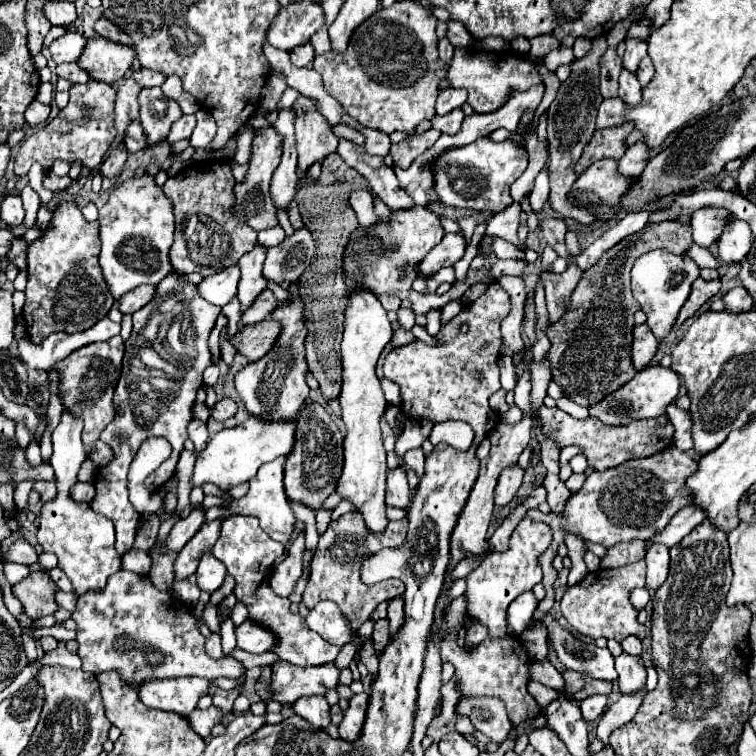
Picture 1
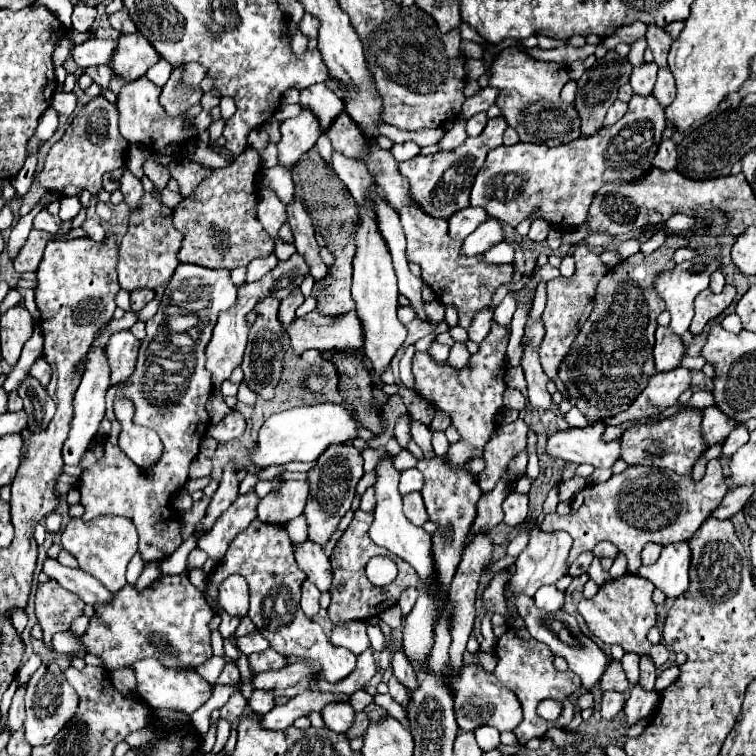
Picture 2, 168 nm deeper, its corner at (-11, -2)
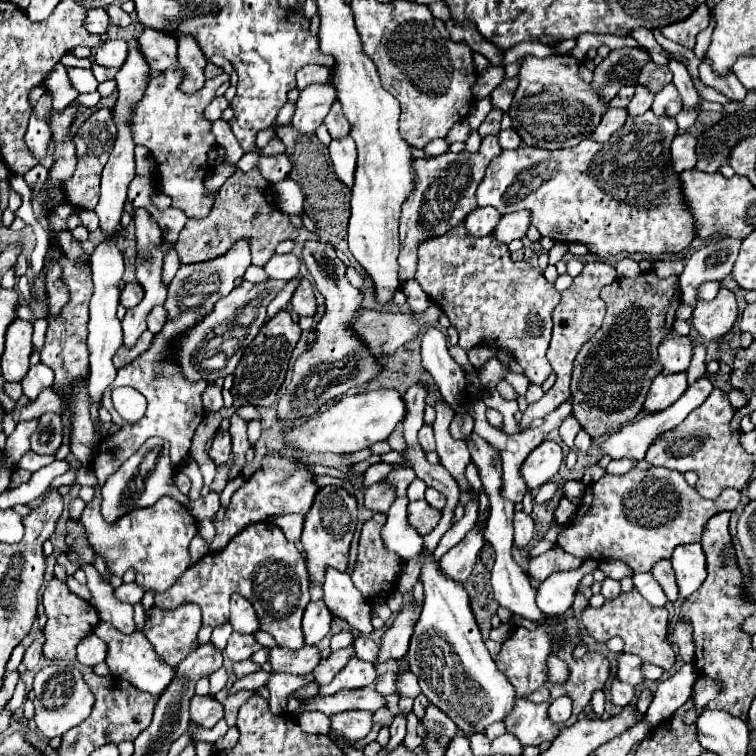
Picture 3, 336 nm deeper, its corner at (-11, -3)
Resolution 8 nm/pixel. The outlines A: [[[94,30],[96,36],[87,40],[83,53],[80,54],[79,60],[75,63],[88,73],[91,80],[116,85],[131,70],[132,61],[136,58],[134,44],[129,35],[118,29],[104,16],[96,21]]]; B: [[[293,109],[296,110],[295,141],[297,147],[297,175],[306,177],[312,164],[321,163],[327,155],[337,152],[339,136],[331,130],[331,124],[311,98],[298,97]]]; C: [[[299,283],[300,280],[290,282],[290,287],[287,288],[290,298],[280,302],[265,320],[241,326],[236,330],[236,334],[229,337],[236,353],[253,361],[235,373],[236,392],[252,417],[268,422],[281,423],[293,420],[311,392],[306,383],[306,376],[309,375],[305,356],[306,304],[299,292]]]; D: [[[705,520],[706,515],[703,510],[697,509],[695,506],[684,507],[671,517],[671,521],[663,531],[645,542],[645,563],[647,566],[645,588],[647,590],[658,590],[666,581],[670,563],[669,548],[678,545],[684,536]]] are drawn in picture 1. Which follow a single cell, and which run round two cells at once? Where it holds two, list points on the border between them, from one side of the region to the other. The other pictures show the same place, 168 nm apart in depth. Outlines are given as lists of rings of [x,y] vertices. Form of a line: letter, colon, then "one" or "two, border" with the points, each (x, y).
A: two, border (96, 34), (114, 42), (130, 46), (134, 50)
B: one
C: two, border (265, 320), (275, 320), (279, 326), (279, 333), (270, 350), (253, 361)
D: two, border (668, 548), (665, 544), (653, 543), (645, 550)

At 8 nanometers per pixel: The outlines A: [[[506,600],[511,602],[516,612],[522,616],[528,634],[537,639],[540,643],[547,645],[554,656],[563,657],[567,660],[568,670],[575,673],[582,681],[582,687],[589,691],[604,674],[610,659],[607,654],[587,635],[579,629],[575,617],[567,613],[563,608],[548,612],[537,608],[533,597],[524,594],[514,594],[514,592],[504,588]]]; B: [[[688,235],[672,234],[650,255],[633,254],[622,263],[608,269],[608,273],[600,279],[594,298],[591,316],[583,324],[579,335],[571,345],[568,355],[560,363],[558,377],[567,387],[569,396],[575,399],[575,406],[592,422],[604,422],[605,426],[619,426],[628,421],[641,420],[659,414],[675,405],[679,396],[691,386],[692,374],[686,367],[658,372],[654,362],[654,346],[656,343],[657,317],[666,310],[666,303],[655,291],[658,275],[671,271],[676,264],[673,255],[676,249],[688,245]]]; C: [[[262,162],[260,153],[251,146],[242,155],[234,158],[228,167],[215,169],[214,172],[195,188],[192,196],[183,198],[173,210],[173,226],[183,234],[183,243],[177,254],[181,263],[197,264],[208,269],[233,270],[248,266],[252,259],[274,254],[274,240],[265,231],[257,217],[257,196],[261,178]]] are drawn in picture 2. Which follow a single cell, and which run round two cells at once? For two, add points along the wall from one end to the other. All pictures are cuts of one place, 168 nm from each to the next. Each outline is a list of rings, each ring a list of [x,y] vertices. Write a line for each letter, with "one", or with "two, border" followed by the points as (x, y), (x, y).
A: one
B: two, border (657, 372), (624, 411), (602, 421)
C: one

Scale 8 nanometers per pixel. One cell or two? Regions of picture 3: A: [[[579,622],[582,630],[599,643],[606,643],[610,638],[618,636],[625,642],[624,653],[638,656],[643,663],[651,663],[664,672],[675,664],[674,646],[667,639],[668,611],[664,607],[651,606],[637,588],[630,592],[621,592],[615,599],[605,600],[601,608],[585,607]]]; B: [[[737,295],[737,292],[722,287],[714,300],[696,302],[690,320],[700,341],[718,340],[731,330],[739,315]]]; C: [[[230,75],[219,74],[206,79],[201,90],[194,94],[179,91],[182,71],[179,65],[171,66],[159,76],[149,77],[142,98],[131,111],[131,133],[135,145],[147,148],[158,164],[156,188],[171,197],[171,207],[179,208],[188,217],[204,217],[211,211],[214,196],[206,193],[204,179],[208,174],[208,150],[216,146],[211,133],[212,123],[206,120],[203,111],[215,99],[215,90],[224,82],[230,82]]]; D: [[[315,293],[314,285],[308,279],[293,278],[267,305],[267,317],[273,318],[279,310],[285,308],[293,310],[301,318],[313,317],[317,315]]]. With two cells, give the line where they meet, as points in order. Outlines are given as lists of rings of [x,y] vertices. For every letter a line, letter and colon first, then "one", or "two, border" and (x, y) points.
A: one
B: one
C: one
D: two, border (300, 279), (287, 303), (288, 307)

